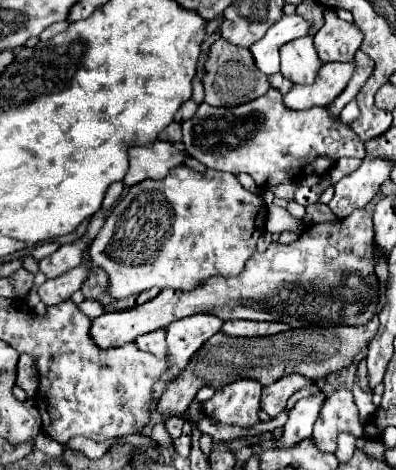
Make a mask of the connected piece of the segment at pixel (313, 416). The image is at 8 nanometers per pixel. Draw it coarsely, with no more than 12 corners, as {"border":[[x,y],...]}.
{"border":[[327,394],[301,398],[289,410],[279,448],[311,436]]}

